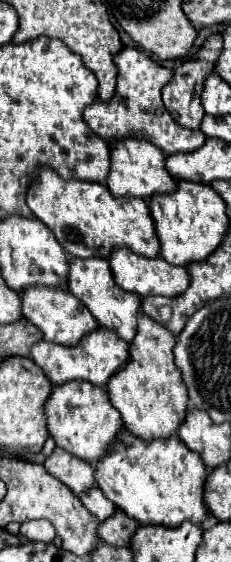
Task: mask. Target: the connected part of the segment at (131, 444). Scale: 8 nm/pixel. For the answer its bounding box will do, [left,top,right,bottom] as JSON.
[95,430,207,528]

